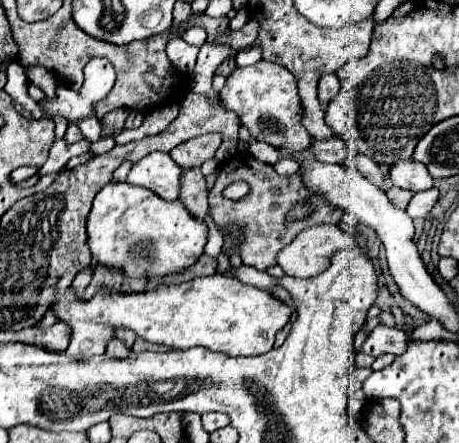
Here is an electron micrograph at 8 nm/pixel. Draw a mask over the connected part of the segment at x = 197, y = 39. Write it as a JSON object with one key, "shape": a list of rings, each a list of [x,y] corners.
{"shape":[[[189,28],[181,38],[183,38],[187,44],[203,46],[203,44],[205,44],[205,38],[207,38],[207,32],[205,32],[205,28]]]}

